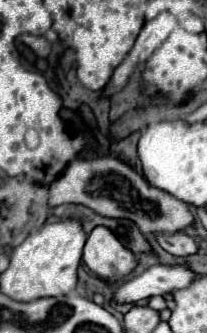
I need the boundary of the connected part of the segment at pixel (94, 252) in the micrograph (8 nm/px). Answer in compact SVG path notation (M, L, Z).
M95 227L83 247L83 263L105 281L119 281L129 275L137 261L131 251L127 251L121 241L107 229Z

